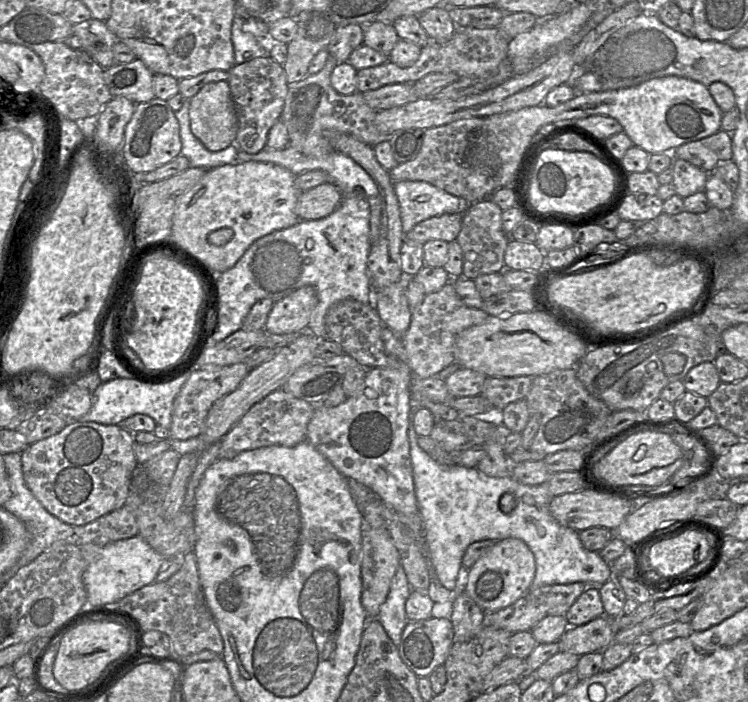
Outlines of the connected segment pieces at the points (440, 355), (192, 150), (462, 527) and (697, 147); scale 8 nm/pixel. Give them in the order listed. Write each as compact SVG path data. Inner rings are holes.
M450 280L441 290L427 294L423 302L412 310L409 328L402 337L383 326L381 338L386 350L408 365L414 378L425 379L454 363L457 336L469 327L482 324L488 317L484 310L465 305L456 293L454 280Z
M186 99L181 109L174 114L179 123L182 143L181 155L189 160L190 167L212 169L225 164L233 164L238 151L235 143L218 152L207 150L190 129L189 108L190 99Z
M411 418L409 419L408 424L408 439L416 500L423 521L424 535L426 537L431 565L435 570L438 580L446 589L456 592L457 578L462 575L463 555L467 547L474 542L483 540L499 541L506 538L517 538L525 542L531 550L531 546L524 539L524 535L523 537L516 536L516 533L511 532L511 529L498 530L498 520L501 520L504 523L511 523L509 515L511 515L512 509L508 508L508 510L505 510L505 507L500 504L500 499L503 496L502 494L504 494L504 492L511 494L511 487L515 487L514 485L510 485L513 478L511 475L505 474L502 477L495 478L487 476L476 467L469 468L461 465L440 465L433 460L428 453L419 447L417 438L418 434L414 429ZM503 507L503 517L495 518L495 514L498 514L500 508Z
M721 129L706 138L683 144L671 154L673 160L682 159L712 173L718 164L732 160L731 134Z

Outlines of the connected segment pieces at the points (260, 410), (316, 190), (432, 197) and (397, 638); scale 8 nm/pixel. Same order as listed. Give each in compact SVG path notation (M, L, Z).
M284 388L254 404L220 441L219 458L231 459L241 452L267 446L293 447L307 439L307 427L315 405L294 397Z
M325 182L300 194L296 213L300 221L319 220L333 213L342 202L338 187Z
M424 181L394 182L393 188L399 203L402 231L404 234L410 232L418 223L431 217L453 213L464 214L467 209L467 204L463 199Z
M400 565L392 578L389 593L377 616L378 621L397 648L401 641L402 632L409 622L405 604L411 591L412 587Z

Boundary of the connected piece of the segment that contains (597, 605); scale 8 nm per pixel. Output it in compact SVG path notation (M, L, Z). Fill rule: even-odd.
M587 586L567 611L565 618L569 627L578 627L603 615L605 612L599 586Z

